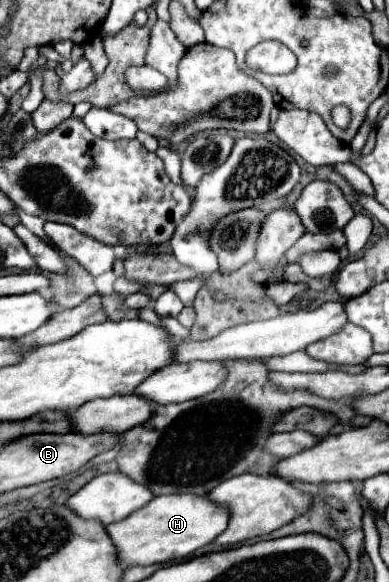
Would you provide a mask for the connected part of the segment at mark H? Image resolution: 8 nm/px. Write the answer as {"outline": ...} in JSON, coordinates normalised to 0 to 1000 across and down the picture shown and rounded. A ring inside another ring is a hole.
{"outline":[[[445,849],[404,852],[373,873],[357,873],[321,893],[280,900],[275,921],[285,921],[301,942],[301,962],[316,973],[383,973],[419,969],[455,959],[476,959],[501,945],[532,938],[584,907],[589,880],[578,869],[548,866],[527,852]]]}

